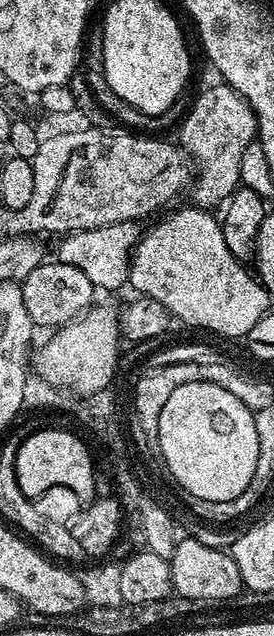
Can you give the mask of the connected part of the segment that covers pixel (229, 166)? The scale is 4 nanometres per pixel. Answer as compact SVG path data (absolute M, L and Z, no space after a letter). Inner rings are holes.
M210 86L194 102L190 111L181 119L182 142L180 146L188 155L196 173L192 178L195 207L221 207L240 186L240 160L244 148L255 141L258 121L252 108L231 86Z

